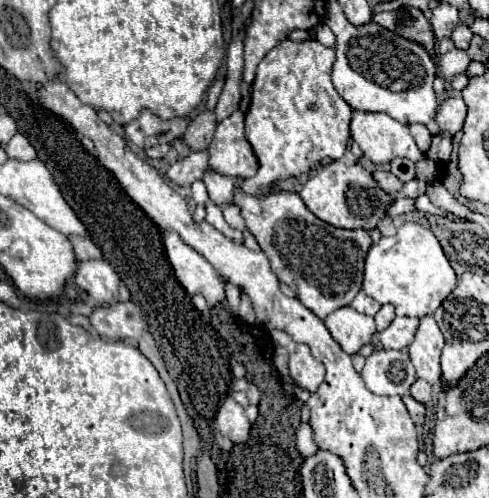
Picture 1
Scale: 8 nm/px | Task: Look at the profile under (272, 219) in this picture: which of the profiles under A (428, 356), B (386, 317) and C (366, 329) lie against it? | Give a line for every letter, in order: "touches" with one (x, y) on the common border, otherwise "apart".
A: apart
B: apart
C: touches (335, 310)

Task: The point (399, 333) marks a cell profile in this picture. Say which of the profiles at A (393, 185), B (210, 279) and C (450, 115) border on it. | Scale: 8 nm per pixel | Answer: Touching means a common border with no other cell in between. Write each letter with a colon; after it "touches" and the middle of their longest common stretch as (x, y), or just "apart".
A: apart
B: apart
C: apart

